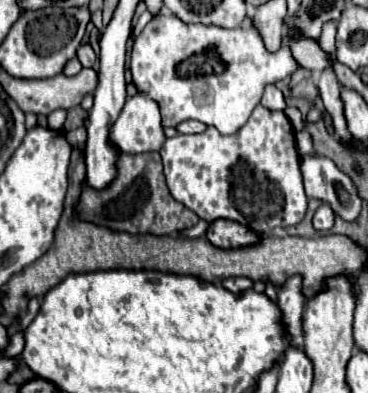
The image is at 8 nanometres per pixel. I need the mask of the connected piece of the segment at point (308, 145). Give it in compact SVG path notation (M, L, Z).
M298 132L298 134L296 134L296 148L298 148L298 152L300 152L302 156L314 152L312 140L310 140L310 134L308 134L308 132Z

